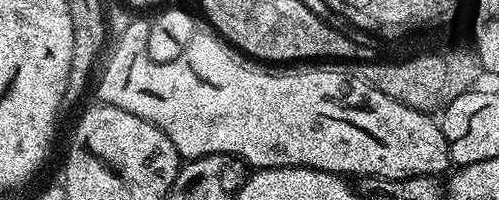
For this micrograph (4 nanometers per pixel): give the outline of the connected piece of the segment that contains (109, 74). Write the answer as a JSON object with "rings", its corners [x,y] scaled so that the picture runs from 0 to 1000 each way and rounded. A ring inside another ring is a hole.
{"rings":[[[265,90],[251,135],[251,155],[228,180],[230,240],[222,255],[222,280],[214,295],[214,320],[206,335],[206,380],[198,395],[198,495],[200,520],[234,545],[251,545],[251,565],[267,565],[323,645],[347,705],[355,765],[369,800],[381,805],[401,795],[413,775],[471,775],[485,795],[489,815],[511,845],[531,835],[625,835],[637,855],[663,855],[671,875],[689,885],[741,885],[747,895],[810,895],[812,885],[836,885],[838,875],[860,875],[866,885],[886,880],[886,855],[894,860],[906,830],[904,770],[896,740],[896,710],[888,680],[888,640],[878,610],[872,615],[862,570],[836,545],[820,545],[804,525],[804,505],[788,505],[788,485],[772,485],[764,445],[747,445],[731,400],[721,395],[717,370],[693,375],[687,355],[653,355],[653,330],[623,325],[617,355],[591,355],[599,345],[567,345],[561,375],[549,375],[549,350],[529,345],[509,310],[497,305],[481,260],[465,245],[429,150],[393,150],[387,205],[371,225],[371,265],[355,285],[349,305],[307,305],[299,285],[299,110],[293,90]]]}

